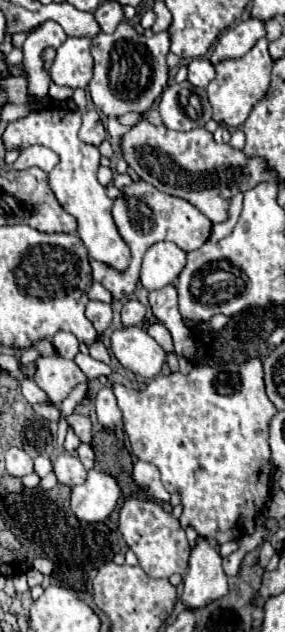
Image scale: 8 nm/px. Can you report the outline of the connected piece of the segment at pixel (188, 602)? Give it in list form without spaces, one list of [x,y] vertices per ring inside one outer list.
[[[197,538],[191,550],[187,576],[183,578],[181,604],[189,610],[201,610],[203,606],[219,600],[227,594],[227,576],[221,568],[221,556],[215,546],[205,538]]]

